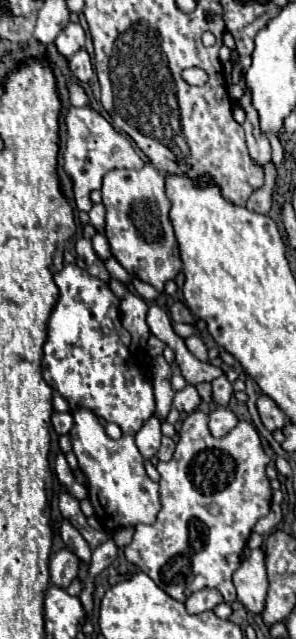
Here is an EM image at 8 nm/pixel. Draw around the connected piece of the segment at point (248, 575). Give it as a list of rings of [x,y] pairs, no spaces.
[[[252,550],[248,560],[242,560],[242,566],[234,572],[234,586],[238,590],[238,600],[246,610],[260,614],[264,610],[268,578],[264,566],[264,550]]]

